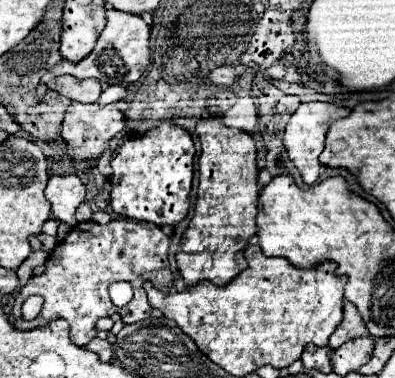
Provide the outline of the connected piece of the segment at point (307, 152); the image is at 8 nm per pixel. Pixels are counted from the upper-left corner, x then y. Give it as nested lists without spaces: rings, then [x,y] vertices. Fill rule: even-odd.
[[[302,103],[298,107],[298,111],[290,117],[286,131],[284,131],[284,147],[288,151],[290,161],[296,165],[296,169],[302,175],[302,181],[306,185],[314,185],[318,175],[320,175],[320,163],[318,163],[318,155],[324,151],[324,139],[326,139],[326,131],[328,127],[342,117],[348,117],[350,109],[346,107],[336,107],[332,103]]]

